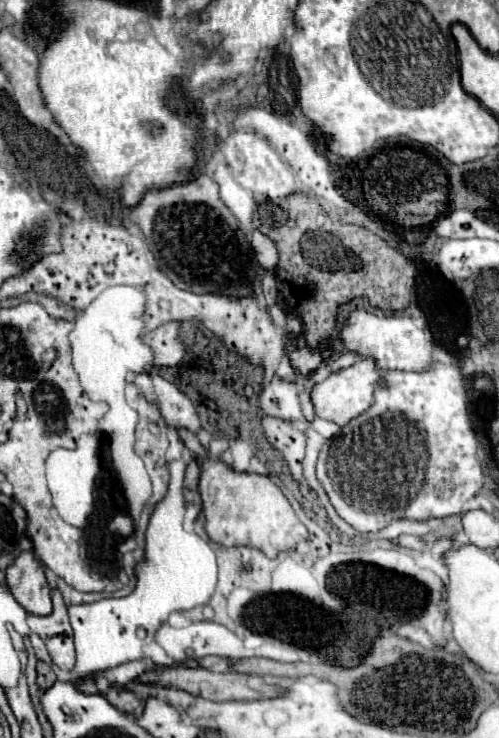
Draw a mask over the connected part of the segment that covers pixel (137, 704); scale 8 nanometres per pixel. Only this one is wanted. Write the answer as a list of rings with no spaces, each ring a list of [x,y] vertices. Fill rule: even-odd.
[[[109,688],[109,690],[105,690],[103,692],[105,696],[107,696],[107,700],[115,706],[115,708],[119,708],[121,712],[129,712],[129,714],[135,714],[135,716],[139,716],[141,714],[141,710],[143,710],[143,700],[137,700],[131,692],[127,692],[127,690],[119,690],[119,688]]]

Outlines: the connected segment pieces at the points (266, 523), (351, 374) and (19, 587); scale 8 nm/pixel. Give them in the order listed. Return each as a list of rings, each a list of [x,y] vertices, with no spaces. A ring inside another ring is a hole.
[[[203,458],[199,494],[203,500],[205,532],[221,546],[251,546],[259,548],[269,558],[275,558],[279,552],[291,550],[307,540],[307,528],[269,476],[239,474],[221,460]]]
[[[371,358],[359,360],[353,366],[341,370],[341,372],[335,372],[335,374],[327,376],[323,382],[317,382],[313,386],[311,402],[315,406],[315,416],[343,426],[349,420],[363,414],[371,406],[373,392],[375,392],[377,386],[379,386],[379,372],[375,368],[375,362]]]
[[[21,552],[19,558],[7,568],[7,586],[27,614],[51,614],[49,586],[41,564],[31,552]]]

